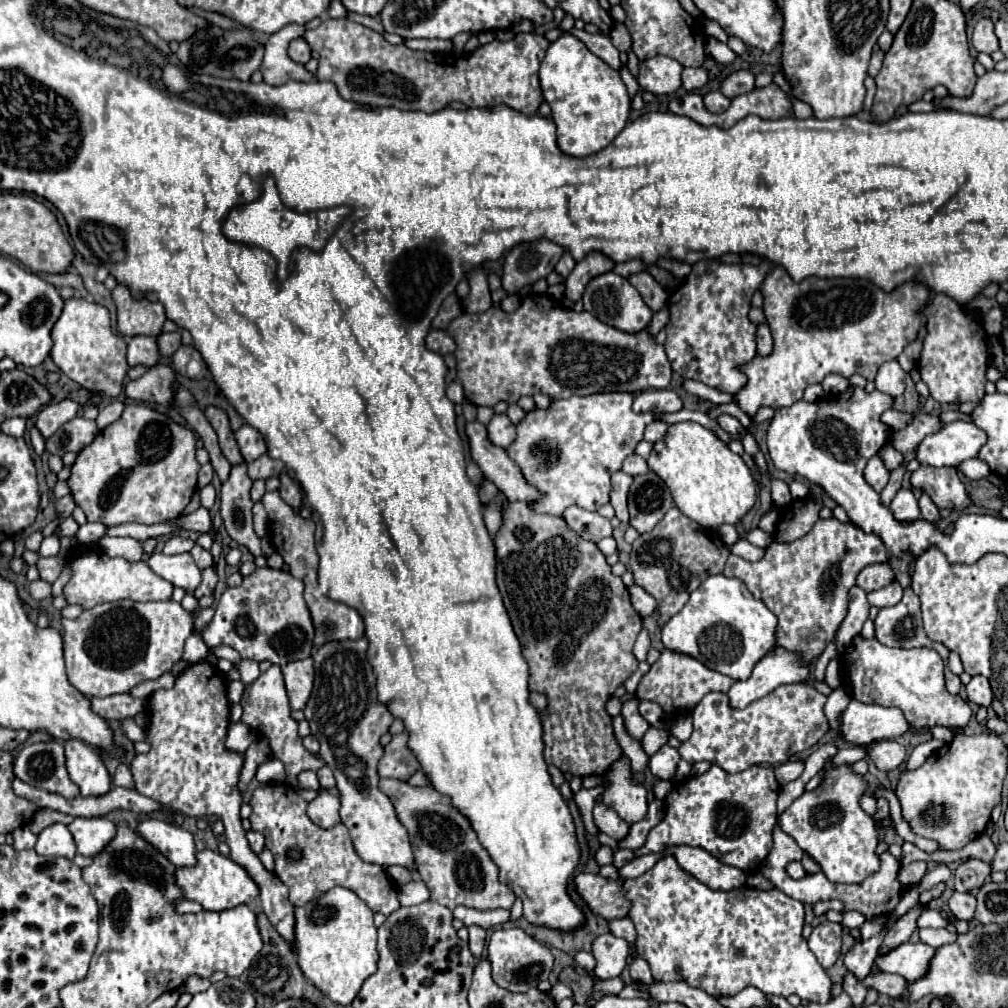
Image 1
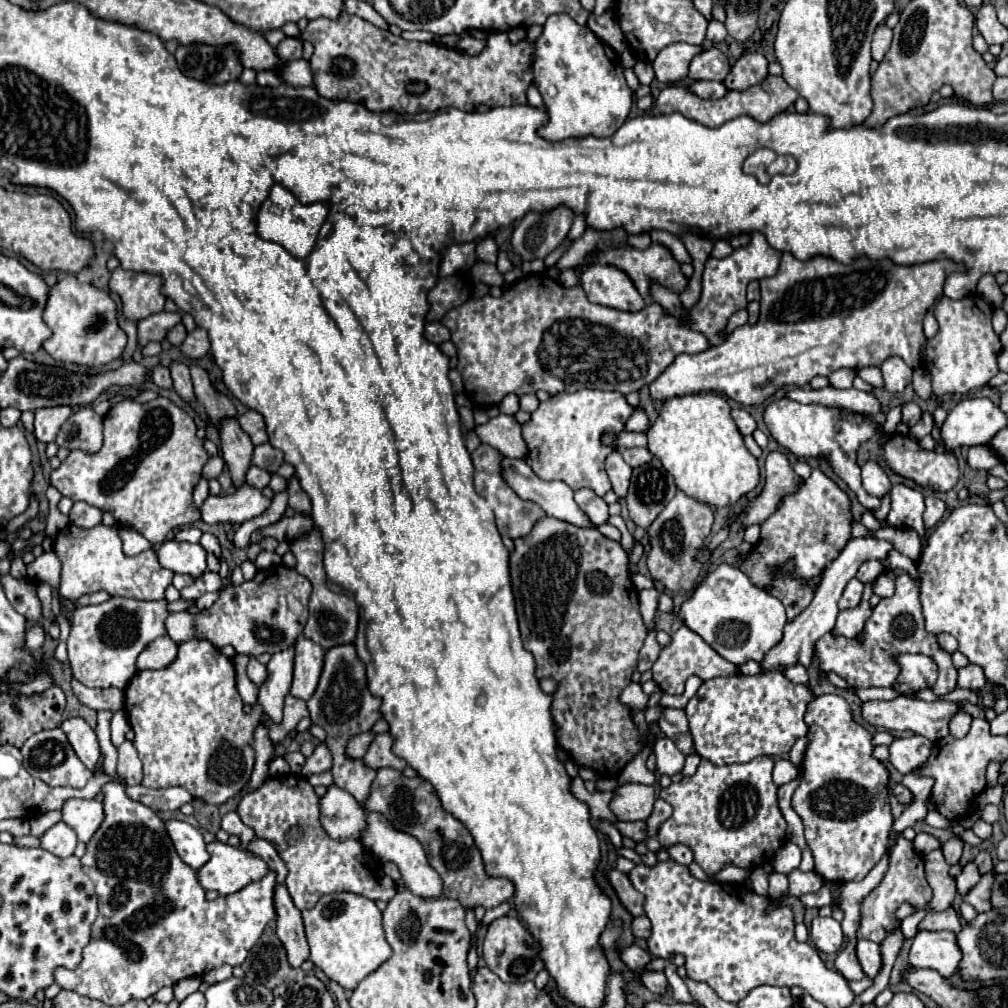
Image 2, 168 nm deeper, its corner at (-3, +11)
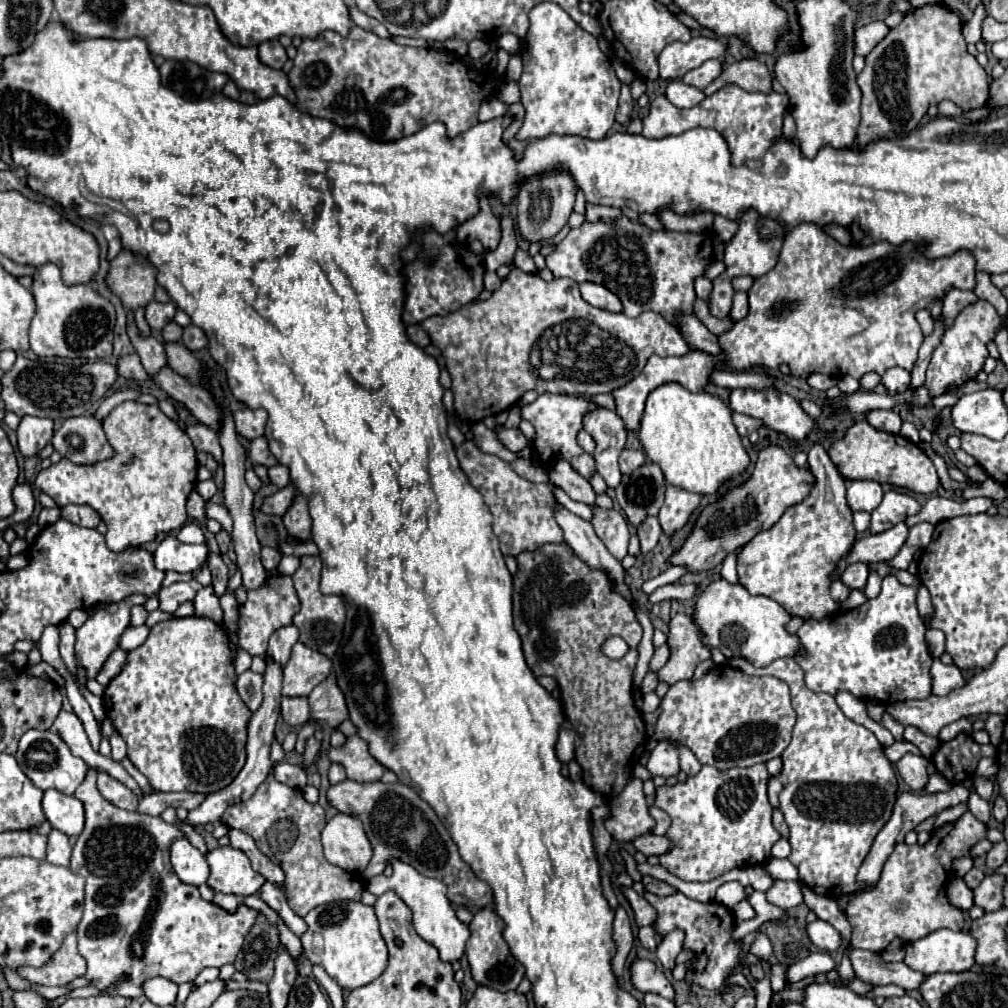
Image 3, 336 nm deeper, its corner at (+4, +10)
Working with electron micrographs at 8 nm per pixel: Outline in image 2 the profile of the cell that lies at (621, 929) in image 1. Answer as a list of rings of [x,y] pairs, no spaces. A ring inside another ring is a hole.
[[[646,915],[632,919],[632,933],[636,939],[646,939],[650,935],[650,921]]]

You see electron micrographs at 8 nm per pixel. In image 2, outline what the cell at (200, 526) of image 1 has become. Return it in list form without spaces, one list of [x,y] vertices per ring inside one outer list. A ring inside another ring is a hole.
[[[242,485],[232,495],[214,495],[204,501],[204,523],[244,523],[258,517],[270,499],[266,499],[260,489]]]

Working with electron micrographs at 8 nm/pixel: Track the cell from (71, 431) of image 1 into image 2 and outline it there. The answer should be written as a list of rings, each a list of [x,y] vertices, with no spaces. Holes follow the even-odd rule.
[[[80,407],[58,431],[56,445],[96,453],[102,447],[102,417],[90,407]]]

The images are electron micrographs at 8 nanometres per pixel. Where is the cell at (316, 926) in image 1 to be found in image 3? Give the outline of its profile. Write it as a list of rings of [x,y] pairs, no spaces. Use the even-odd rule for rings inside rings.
[[[329,902],[313,908],[305,922],[309,930],[301,936],[305,956],[311,964],[319,964],[325,972],[337,980],[345,990],[355,990],[373,982],[387,968],[387,946],[379,932],[379,922],[373,906],[361,902]]]

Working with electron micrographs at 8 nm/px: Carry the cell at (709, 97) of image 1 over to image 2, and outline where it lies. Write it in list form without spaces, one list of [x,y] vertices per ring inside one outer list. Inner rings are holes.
[[[696,81],[690,85],[690,91],[694,91],[700,99],[722,99],[728,93],[722,81]]]

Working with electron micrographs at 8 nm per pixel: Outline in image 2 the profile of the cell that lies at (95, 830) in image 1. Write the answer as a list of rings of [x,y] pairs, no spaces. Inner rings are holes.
[[[68,799],[62,807],[62,821],[76,831],[78,841],[88,843],[104,821],[104,807],[94,799]]]

